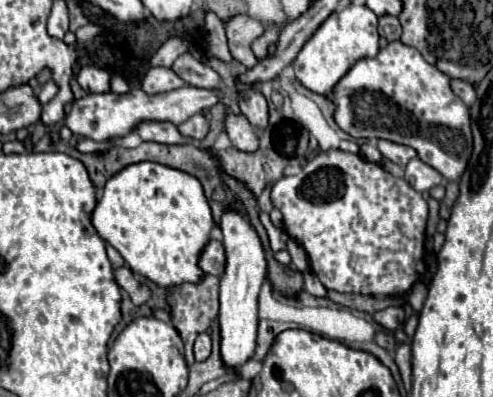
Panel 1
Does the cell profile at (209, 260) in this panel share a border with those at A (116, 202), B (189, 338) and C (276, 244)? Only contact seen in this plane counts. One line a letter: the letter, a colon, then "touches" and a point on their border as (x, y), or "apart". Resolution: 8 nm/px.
A: touches (199, 257)
B: touches (213, 275)
C: apart

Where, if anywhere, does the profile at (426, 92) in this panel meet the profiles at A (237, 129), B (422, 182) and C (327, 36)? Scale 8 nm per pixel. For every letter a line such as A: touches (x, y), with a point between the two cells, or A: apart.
A: apart
B: touches (432, 167)
C: touches (350, 67)

